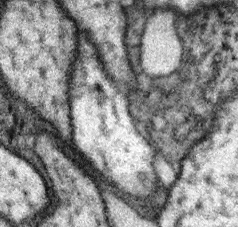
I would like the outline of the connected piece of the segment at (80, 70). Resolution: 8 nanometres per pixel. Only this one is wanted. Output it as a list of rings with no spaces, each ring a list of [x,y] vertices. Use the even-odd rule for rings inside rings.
[[[78,31],[78,59],[75,62],[75,82],[70,82],[70,117],[73,119],[74,149],[90,162],[91,170],[106,182],[131,198],[151,198],[157,188],[153,172],[153,146],[139,134],[129,114],[129,100],[119,92],[117,82],[110,77],[98,54],[97,46],[90,42],[87,33]]]

